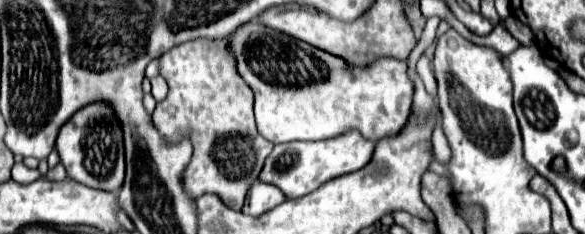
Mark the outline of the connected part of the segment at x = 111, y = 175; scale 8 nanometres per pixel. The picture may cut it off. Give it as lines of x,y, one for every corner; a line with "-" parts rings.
95,101
81,107
71,121
67,121
57,135
55,143
61,163
73,181
79,181
93,189
119,191
125,175
125,155
123,155
123,131
113,107
105,101

